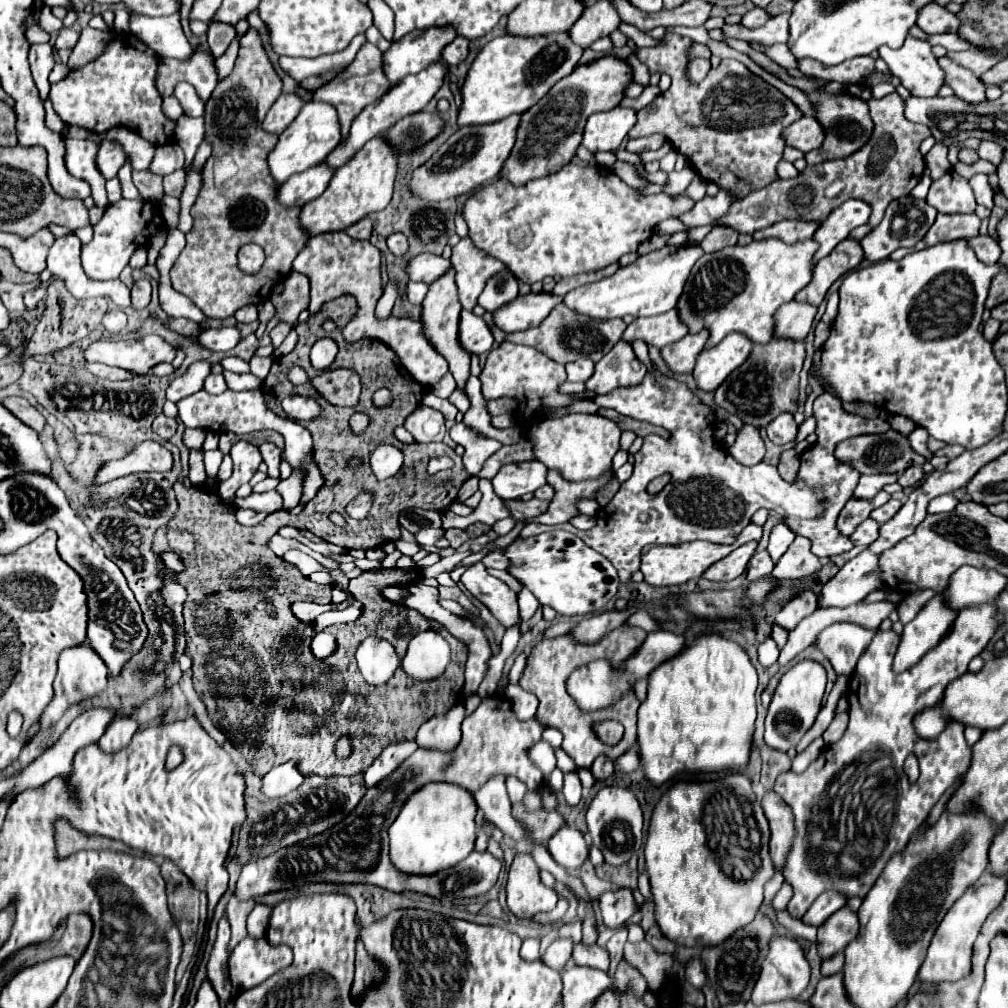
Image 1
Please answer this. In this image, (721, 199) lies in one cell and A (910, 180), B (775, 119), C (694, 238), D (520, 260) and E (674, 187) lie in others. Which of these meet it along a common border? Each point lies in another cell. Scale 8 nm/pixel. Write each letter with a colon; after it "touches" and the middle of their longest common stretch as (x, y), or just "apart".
A: touches (724, 212)
B: touches (728, 193)
C: touches (701, 225)
D: touches (689, 211)
E: apart

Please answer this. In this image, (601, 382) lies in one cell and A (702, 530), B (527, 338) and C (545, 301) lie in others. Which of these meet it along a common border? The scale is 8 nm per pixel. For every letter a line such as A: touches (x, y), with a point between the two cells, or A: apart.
A: touches (623, 386)
B: touches (609, 351)
C: apart

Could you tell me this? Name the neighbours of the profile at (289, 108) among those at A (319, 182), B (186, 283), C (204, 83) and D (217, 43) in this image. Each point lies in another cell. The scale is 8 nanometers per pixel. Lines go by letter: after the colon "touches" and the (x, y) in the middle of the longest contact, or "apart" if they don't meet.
A: apart
B: touches (265, 115)
C: apart
D: apart

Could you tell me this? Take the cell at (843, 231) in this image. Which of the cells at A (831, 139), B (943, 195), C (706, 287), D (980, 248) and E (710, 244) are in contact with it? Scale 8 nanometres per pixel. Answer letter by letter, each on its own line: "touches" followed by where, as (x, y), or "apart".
A: apart
B: apart
C: touches (816, 250)
D: apart
E: apart

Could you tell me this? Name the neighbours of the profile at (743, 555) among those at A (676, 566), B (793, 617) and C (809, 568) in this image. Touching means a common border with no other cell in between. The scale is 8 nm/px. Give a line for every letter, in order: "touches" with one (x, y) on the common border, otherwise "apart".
A: touches (727, 555)
B: apart
C: apart

